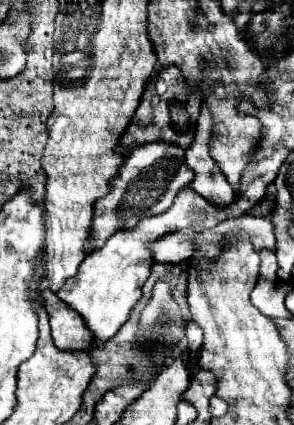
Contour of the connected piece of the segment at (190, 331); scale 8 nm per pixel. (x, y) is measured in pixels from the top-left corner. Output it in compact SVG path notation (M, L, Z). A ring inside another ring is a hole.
M189 323L187 325L187 341L189 341L189 351L191 357L195 357L195 351L201 347L203 343L203 329L197 323Z

